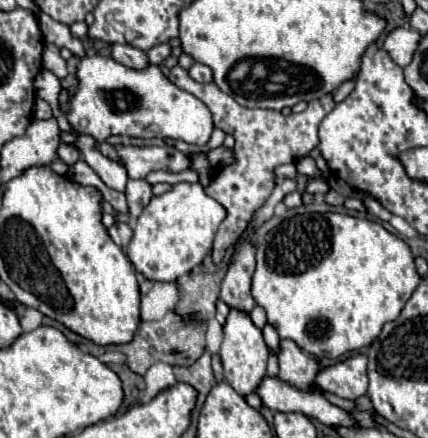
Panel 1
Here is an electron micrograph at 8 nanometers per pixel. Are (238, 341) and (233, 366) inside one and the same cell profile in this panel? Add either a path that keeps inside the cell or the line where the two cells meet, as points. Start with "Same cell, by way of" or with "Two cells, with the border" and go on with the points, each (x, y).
Same cell, by way of (230, 360)

